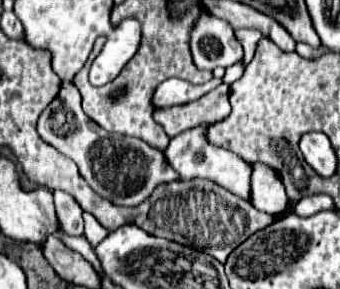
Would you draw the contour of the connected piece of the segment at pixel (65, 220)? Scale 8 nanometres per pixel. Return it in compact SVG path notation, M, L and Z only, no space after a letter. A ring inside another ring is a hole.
M54 191L54 205L56 205L56 215L60 219L60 225L66 233L70 233L70 235L84 233L82 209L68 193Z

